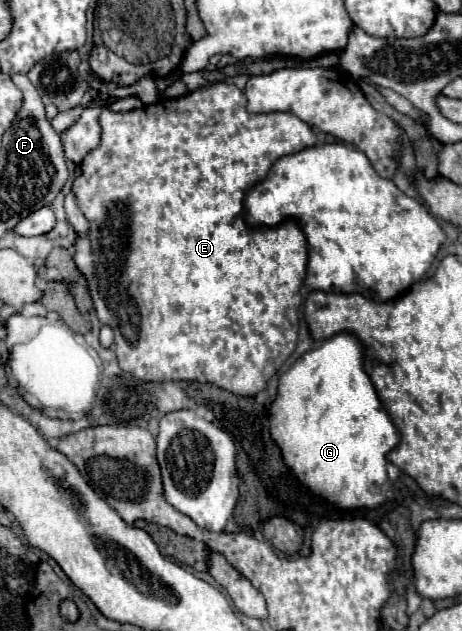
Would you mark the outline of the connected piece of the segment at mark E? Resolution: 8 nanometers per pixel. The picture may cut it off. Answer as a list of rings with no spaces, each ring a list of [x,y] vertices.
[[[212,83],[206,87],[198,87],[182,97],[160,99],[152,105],[144,105],[126,113],[102,111],[100,127],[102,141],[94,151],[84,157],[80,165],[80,175],[74,179],[72,185],[78,207],[90,223],[90,231],[86,235],[76,235],[74,263],[78,271],[86,277],[100,323],[112,327],[114,331],[114,353],[118,357],[120,369],[144,381],[200,381],[214,383],[216,387],[226,389],[234,395],[256,397],[260,391],[266,389],[268,379],[282,367],[282,363],[292,355],[296,347],[300,321],[298,315],[302,305],[300,289],[306,277],[308,247],[306,237],[294,219],[286,219],[276,227],[248,227],[248,223],[244,221],[244,197],[254,185],[258,185],[266,177],[268,169],[276,159],[314,147],[314,131],[292,113],[248,113],[244,93],[232,83]]]

